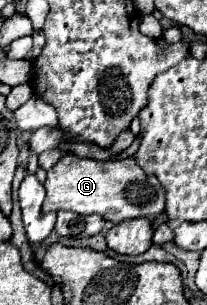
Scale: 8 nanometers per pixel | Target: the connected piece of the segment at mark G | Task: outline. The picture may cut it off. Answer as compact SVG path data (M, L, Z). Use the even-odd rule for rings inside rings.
M62 154L62 158L50 168L44 182L46 200L44 212L72 210L76 214L98 214L100 218L118 224L124 220L146 216L154 220L164 214L164 186L156 176L144 174L134 158L122 158L114 162L100 162L92 158L80 158L76 154Z

